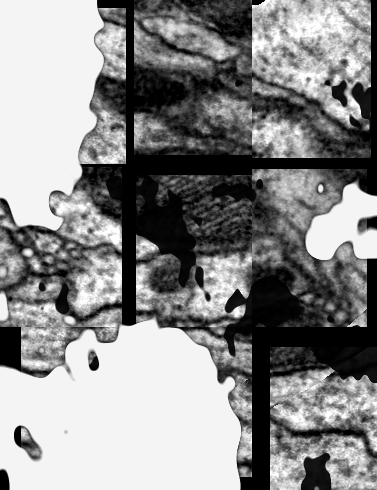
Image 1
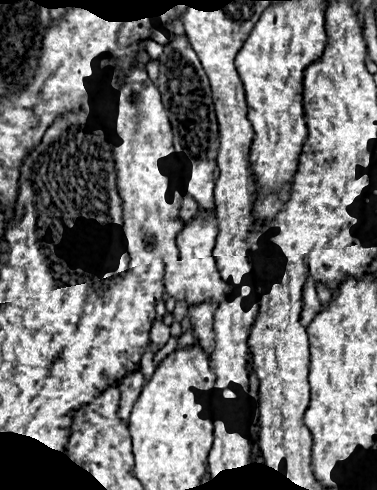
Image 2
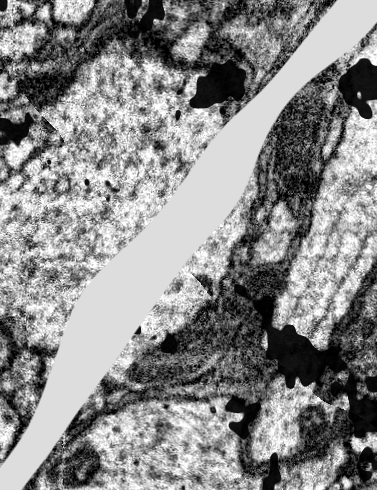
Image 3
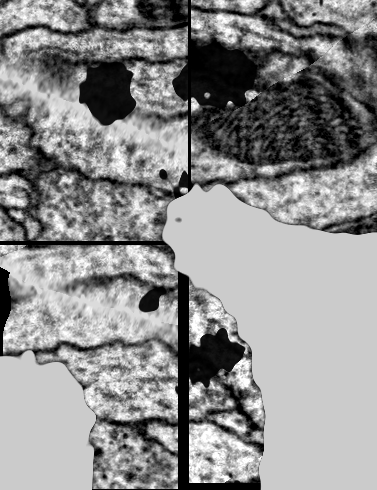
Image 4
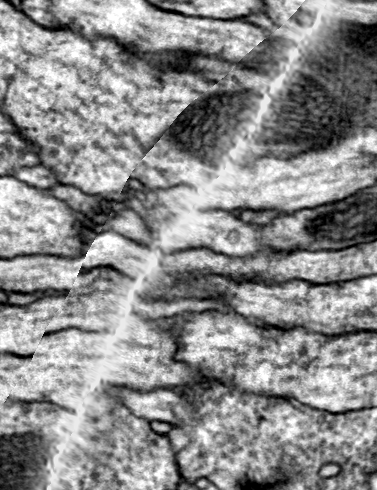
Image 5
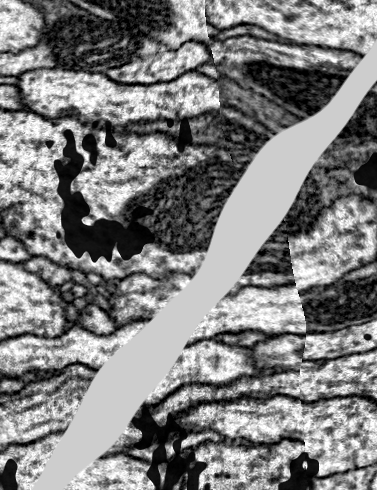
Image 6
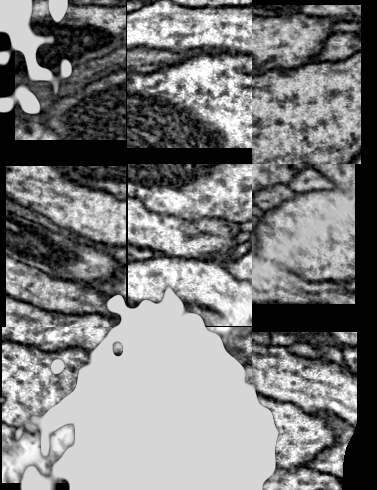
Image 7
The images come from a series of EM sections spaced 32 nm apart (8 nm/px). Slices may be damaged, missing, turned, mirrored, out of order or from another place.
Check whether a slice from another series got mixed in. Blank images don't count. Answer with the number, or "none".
3

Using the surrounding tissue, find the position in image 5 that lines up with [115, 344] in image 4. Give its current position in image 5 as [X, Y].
[72, 331]

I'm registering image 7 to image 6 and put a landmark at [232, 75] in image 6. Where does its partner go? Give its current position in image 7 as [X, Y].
[116, 43]

